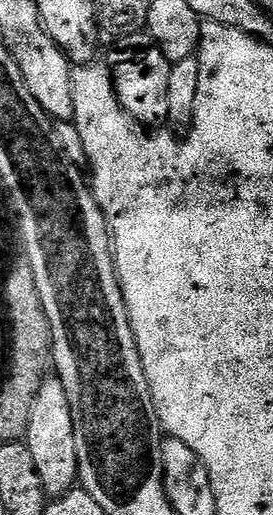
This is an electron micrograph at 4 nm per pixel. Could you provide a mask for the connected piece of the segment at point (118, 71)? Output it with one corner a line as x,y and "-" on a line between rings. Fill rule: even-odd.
144,32
120,38
107,54
106,65
111,72
111,83
119,106
143,128
155,128
168,121
169,72
171,62
155,45
151,35

